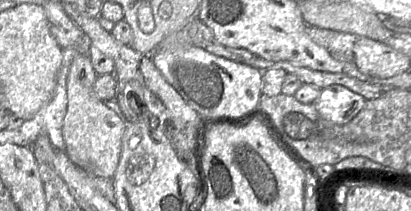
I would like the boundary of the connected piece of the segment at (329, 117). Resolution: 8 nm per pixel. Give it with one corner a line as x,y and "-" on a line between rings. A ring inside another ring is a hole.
332,85
321,90
313,103
326,121
343,125
354,119
365,106
366,100
342,85

